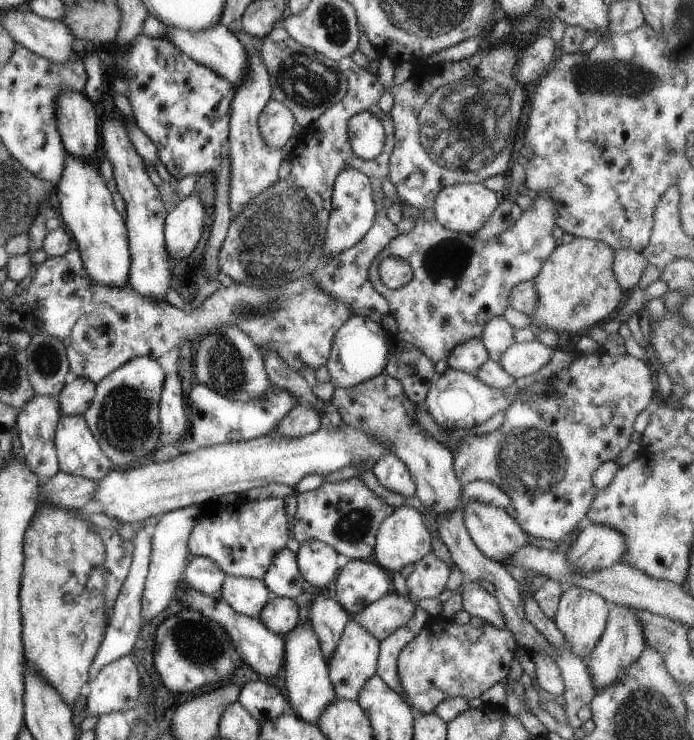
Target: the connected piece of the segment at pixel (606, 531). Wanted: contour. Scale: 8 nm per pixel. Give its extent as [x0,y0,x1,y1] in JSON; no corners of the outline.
[566,523,625,573]

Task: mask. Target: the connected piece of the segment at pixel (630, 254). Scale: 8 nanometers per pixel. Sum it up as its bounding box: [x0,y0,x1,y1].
[613,249,650,291]

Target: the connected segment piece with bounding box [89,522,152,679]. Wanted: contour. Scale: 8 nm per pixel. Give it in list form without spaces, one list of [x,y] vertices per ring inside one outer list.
[[[144,522],[140,524],[138,532],[135,533],[133,537],[133,559],[131,562],[131,567],[126,577],[126,580],[121,586],[121,591],[118,593],[115,605],[112,610],[110,610],[108,616],[108,624],[105,630],[105,637],[101,642],[100,648],[89,666],[90,679],[94,678],[101,668],[104,668],[107,664],[112,661],[118,660],[124,655],[129,655],[130,651],[133,650],[134,644],[136,644],[136,639],[140,629],[143,625],[143,618],[141,615],[141,598],[143,597],[143,592],[145,589],[145,580],[149,571],[149,566],[151,563],[151,542],[152,539],[144,531]]]

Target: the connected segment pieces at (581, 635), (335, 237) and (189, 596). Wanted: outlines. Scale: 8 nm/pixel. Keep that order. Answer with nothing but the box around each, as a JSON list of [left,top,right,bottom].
[[553,586,611,662],[321,169,376,261],[181,586,286,676]]

